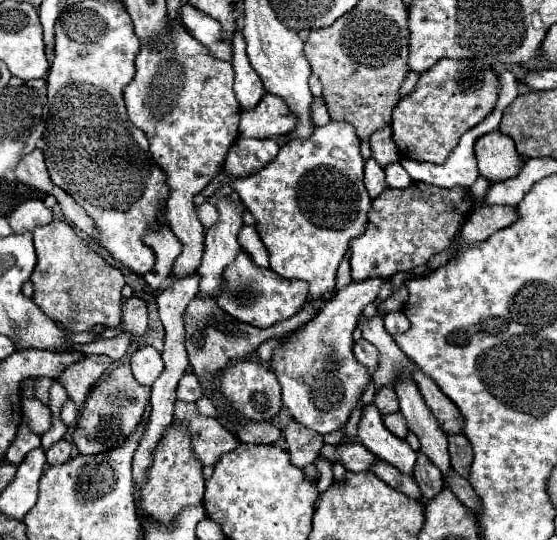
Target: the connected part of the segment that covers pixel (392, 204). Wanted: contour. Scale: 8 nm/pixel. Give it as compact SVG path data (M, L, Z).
M412 182L406 190L386 188L374 202L368 212L366 232L350 242L350 268L352 280L364 282L368 278L392 278L398 272L410 272L422 264L426 264L434 254L442 252L454 240L456 230L460 230L462 222L466 220L464 214L472 212L472 198L470 192L464 188L438 188L424 182Z

